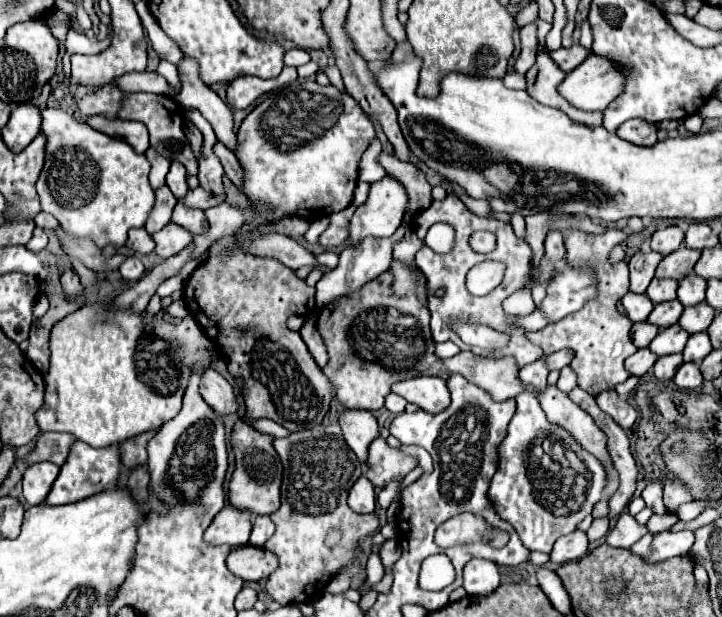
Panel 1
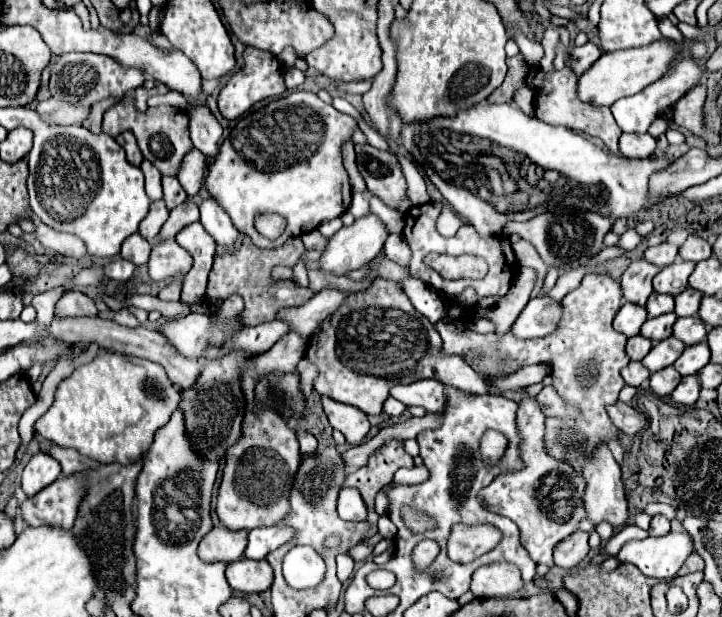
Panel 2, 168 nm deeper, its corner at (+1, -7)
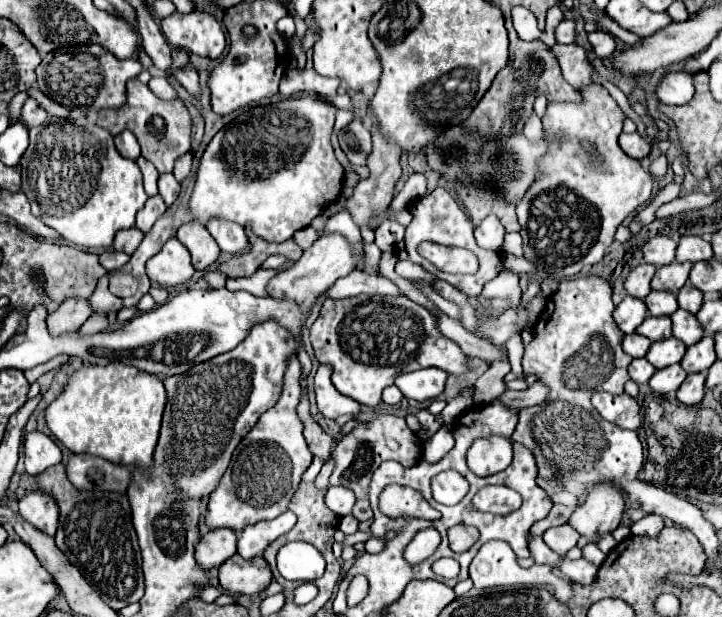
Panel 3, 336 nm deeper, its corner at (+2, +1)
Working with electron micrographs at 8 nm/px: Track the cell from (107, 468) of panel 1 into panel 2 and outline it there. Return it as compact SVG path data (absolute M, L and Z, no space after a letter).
M86 474L58 478L42 492L26 498L20 506L24 522L28 526L58 526L70 530L78 514L78 504L86 490L84 480Z

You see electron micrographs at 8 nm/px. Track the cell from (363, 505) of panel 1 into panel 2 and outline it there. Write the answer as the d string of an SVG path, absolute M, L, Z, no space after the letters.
M342 488L338 494L338 516L342 520L352 520L352 522L364 522L368 512L362 496L358 496L356 488Z

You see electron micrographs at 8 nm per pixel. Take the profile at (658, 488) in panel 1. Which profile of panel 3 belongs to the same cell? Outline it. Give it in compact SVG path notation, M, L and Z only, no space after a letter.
M649 514L649 516L645 516L645 518L641 518L641 520L637 520L633 526L631 526L631 532L635 534L635 536L657 536L661 530L663 530L663 526L665 526L665 520L663 520L663 516L657 516L657 514Z

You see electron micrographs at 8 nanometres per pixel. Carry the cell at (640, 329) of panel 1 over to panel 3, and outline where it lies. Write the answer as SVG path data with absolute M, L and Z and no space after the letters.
M633 332L633 334L627 334L627 336L623 338L623 352L627 352L627 354L633 356L633 358L641 358L641 356L645 356L645 352L649 350L649 344L651 344L649 338Z

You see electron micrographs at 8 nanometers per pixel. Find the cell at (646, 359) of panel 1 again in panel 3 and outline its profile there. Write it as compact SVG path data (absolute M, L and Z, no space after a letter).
M635 358L631 364L629 364L629 376L631 380L635 380L637 384L643 384L647 382L651 376L653 376L655 368L645 360L645 358Z

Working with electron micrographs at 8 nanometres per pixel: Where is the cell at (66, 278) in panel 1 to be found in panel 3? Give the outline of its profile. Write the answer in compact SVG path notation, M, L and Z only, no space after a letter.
M69 298L65 302L61 302L61 306L57 308L57 312L49 314L47 318L47 326L49 332L53 336L65 334L65 332L75 332L83 326L83 322L93 314L89 300L81 300L81 298Z

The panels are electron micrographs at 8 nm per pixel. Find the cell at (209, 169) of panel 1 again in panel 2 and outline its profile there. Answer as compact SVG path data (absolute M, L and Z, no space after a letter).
M206 198L200 204L200 222L206 228L206 232L220 244L220 246L234 246L238 238L238 230L234 228L232 220L226 216L226 212L210 198Z

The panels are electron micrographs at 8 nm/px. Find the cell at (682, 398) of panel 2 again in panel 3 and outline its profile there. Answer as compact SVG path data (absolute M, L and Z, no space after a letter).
M689 374L681 388L677 390L677 400L687 406L695 406L705 394L705 374Z

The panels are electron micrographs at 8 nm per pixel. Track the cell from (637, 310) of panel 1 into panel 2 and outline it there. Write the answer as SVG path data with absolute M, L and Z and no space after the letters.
M624 304L614 318L614 328L628 338L638 336L640 326L646 322L646 318L648 318L646 308L638 306L638 304Z

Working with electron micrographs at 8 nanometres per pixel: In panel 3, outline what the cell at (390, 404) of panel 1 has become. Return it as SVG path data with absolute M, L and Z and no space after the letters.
M389 386L389 388L385 388L383 390L383 402L385 404L399 404L403 400L403 394L401 394L401 390L397 388L397 386Z

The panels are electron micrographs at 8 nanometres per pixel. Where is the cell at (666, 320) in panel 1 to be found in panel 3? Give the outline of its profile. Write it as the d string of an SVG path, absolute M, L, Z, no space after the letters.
M649 316L643 320L643 324L637 328L637 332L641 336L647 336L651 342L655 340L663 340L671 336L671 318L667 316Z

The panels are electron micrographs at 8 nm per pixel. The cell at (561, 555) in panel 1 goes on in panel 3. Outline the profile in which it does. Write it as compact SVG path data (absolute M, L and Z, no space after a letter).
M563 524L563 526L557 526L557 528L549 528L545 534L543 534L543 540L545 544L557 552L559 556L565 556L573 546L577 546L577 530L573 530L571 524Z

